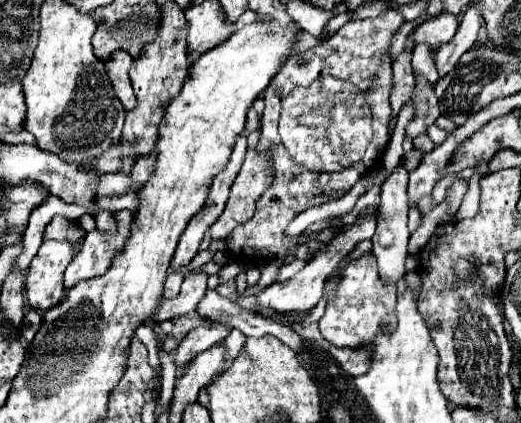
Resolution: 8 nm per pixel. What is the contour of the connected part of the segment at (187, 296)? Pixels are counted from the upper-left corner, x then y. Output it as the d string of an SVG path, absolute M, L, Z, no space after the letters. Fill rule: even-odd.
M187 273L179 295L159 303L159 307L155 311L155 323L161 323L161 321L173 319L173 317L181 317L183 313L193 311L205 291L207 291L207 275L205 273Z

